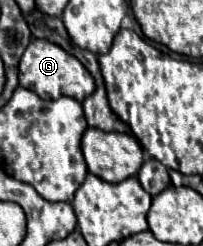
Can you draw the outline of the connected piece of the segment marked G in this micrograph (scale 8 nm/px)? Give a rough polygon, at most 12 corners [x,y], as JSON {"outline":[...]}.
{"outline":[[35,39],[19,63],[19,85],[49,101],[79,103],[95,91],[71,53]]}

